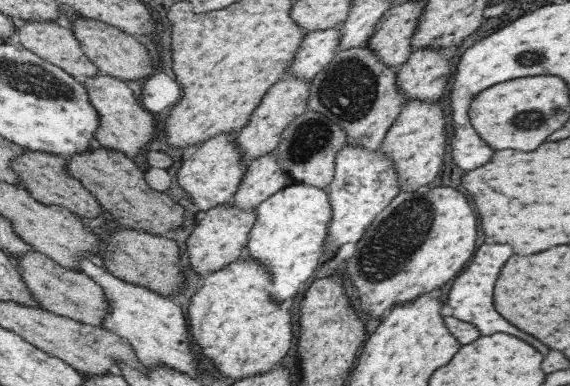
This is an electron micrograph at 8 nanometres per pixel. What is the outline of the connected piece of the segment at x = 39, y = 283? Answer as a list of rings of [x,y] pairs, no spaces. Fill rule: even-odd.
[[[35,250],[25,252],[25,255],[19,258],[19,273],[22,274],[22,280],[32,297],[40,303],[43,310],[49,310],[85,324],[105,327],[104,317],[108,312],[107,298],[101,286],[95,284],[87,274],[67,269],[49,256]]]

